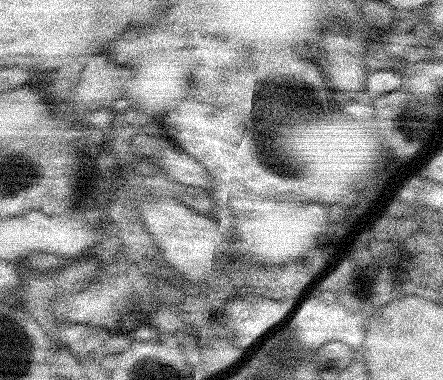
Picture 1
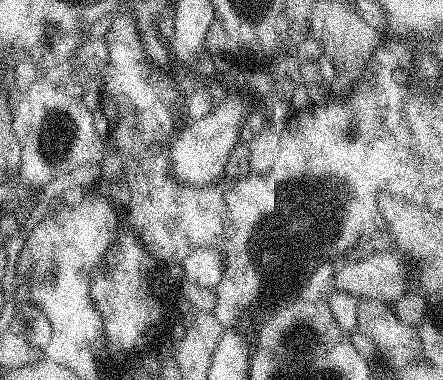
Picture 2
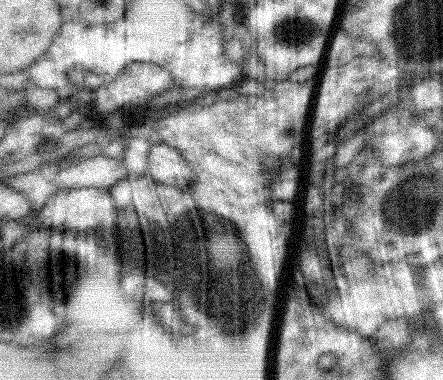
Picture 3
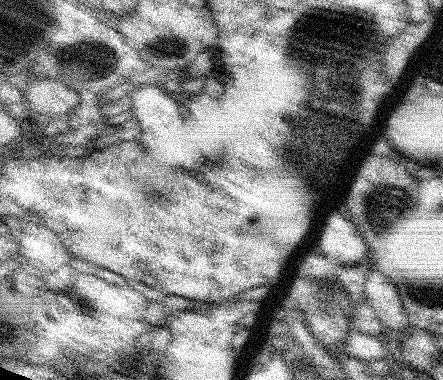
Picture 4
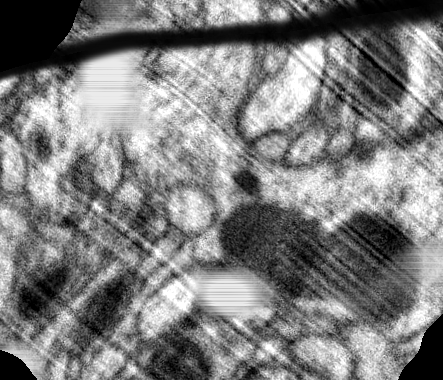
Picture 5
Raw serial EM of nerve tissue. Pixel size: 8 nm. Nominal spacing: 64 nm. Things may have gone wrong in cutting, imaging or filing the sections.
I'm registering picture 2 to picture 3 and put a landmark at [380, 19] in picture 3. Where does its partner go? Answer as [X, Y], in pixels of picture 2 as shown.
[68, 14]

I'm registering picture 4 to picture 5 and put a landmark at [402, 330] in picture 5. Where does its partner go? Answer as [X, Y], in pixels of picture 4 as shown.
[402, 9]

